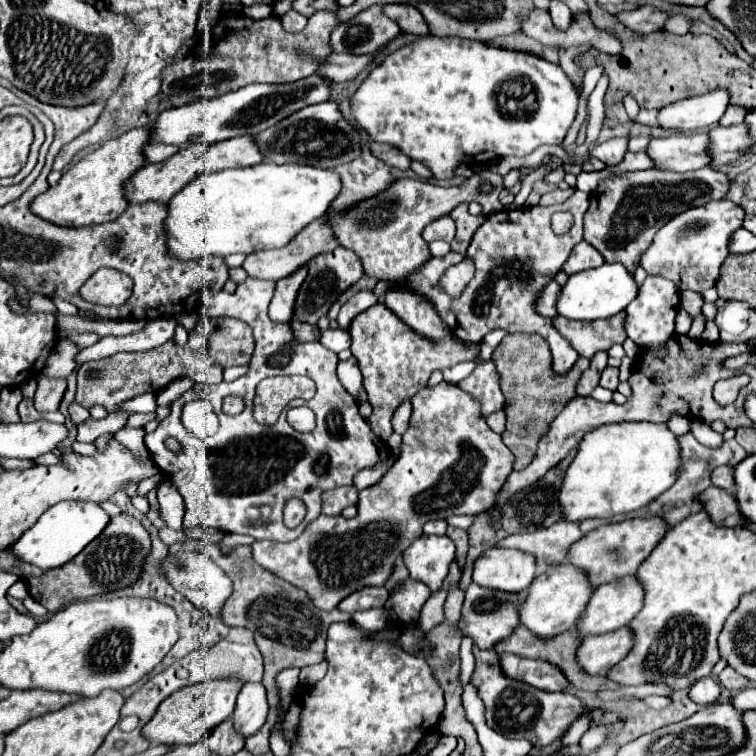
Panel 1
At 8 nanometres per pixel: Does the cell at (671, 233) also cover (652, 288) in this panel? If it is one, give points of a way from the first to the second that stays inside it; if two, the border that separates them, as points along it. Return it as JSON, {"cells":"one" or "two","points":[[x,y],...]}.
{"cells":"two","points":[[649,275],[663,275],[663,277],[669,278],[670,280],[672,280],[672,282],[676,283],[676,286],[679,288],[679,291]]}

